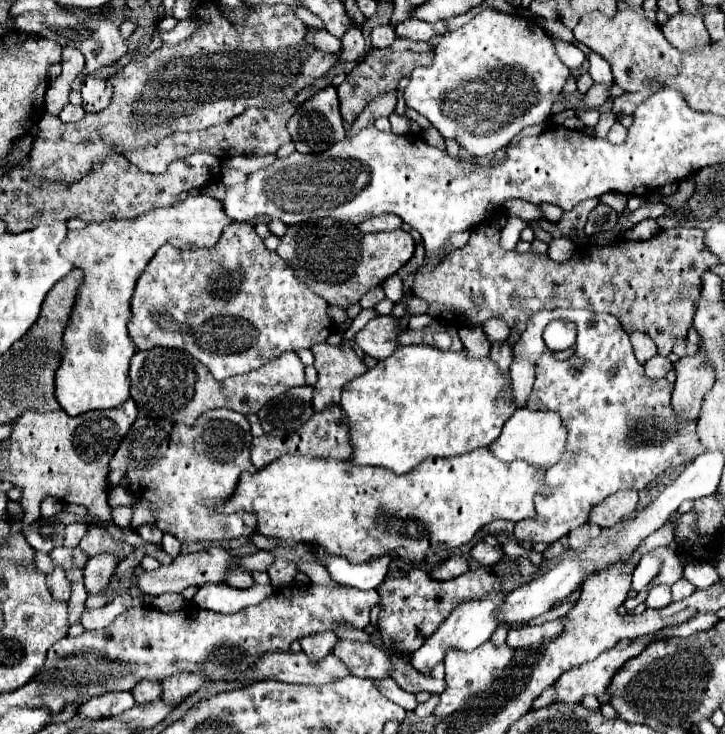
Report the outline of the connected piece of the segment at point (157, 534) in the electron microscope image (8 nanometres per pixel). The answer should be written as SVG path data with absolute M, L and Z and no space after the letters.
M142 524L136 532L138 532L146 542L154 542L154 544L162 542L162 536L164 536L164 532L162 532L156 524Z

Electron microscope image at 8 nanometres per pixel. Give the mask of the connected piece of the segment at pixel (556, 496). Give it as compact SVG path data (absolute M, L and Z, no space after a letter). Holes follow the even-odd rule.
M554 308L554 310L542 310L534 314L528 322L528 328L522 332L518 348L514 348L514 354L534 362L536 366L536 380L534 390L528 400L530 410L556 410L560 412L566 428L568 428L568 444L564 450L564 456L560 464L552 466L544 474L544 484L548 486L548 496L536 494L536 516L522 520L514 528L514 540L520 544L538 544L538 542L556 542L562 536L566 536L570 530L582 526L588 522L588 510L604 500L606 496L618 492L618 490L644 490L654 478L658 478L664 470L676 468L680 464L686 464L694 460L698 454L702 454L706 448L700 444L696 436L696 426L690 424L682 432L676 430L676 412L670 406L672 396L672 384L666 378L650 380L644 376L644 366L638 364L632 352L632 344L628 334L622 330L618 318L612 314L596 314L590 310L578 310L578 308ZM552 320L572 320L578 326L578 338L576 338L576 352L568 360L556 360L552 356L552 350L542 340L544 328Z

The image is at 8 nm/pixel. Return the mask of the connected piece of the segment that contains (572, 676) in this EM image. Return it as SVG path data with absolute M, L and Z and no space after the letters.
M642 636L626 644L626 648L616 646L604 652L600 658L566 672L554 684L554 702L578 704L584 696L600 696L608 688L614 672L622 668L626 660L638 656L652 640L652 636Z

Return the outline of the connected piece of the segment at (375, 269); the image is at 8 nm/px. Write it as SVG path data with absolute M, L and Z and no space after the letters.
M324 218L302 226L290 226L276 254L288 262L300 282L312 288L312 292L322 296L330 306L348 308L368 290L396 274L412 258L414 240L402 228L364 236L352 224Z

